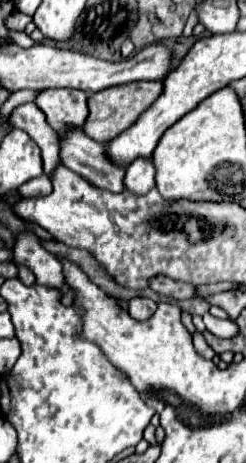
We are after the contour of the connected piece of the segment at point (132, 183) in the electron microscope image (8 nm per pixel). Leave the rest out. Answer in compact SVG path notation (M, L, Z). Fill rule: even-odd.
M135 158L131 166L127 166L125 188L135 194L145 194L155 186L155 166L151 158Z

